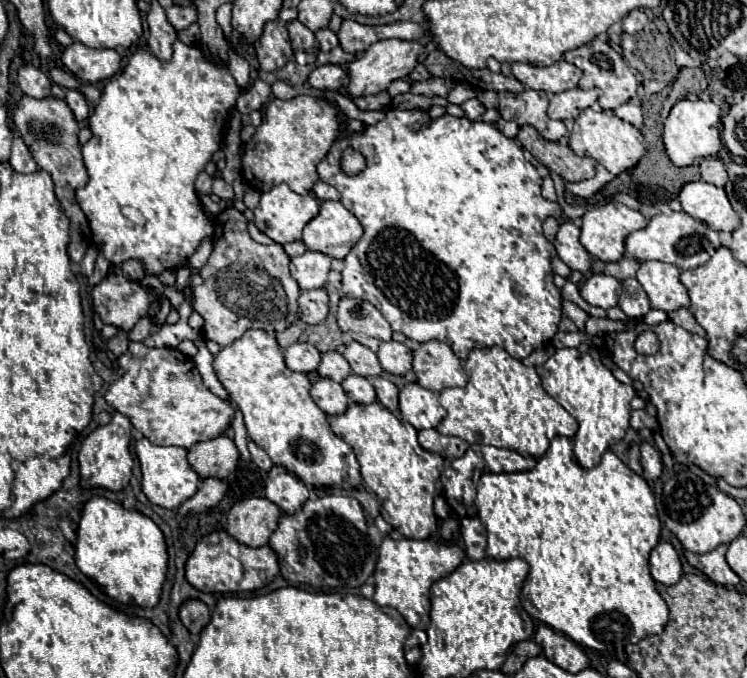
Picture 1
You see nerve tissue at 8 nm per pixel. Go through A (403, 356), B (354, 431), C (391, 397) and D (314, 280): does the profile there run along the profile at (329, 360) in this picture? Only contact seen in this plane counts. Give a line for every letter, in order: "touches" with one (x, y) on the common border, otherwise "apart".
A: apart
B: apart
C: apart
D: apart

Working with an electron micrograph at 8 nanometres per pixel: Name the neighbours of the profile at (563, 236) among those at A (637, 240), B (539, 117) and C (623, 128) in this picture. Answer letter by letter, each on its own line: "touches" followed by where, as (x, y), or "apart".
A: apart
B: apart
C: apart

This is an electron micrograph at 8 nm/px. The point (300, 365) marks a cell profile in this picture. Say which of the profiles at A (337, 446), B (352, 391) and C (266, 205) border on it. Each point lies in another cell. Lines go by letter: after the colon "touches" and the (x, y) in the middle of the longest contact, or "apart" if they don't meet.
A: touches (290, 368)
B: apart
C: apart

